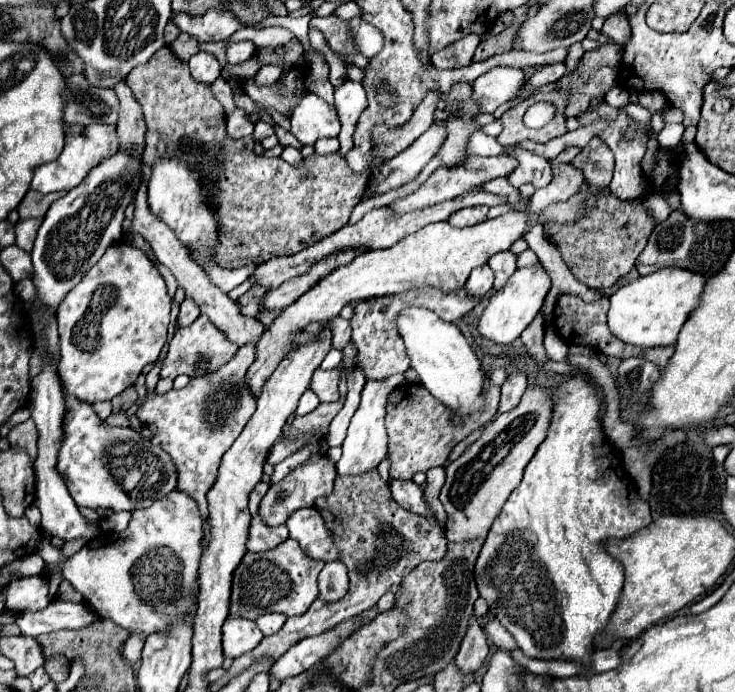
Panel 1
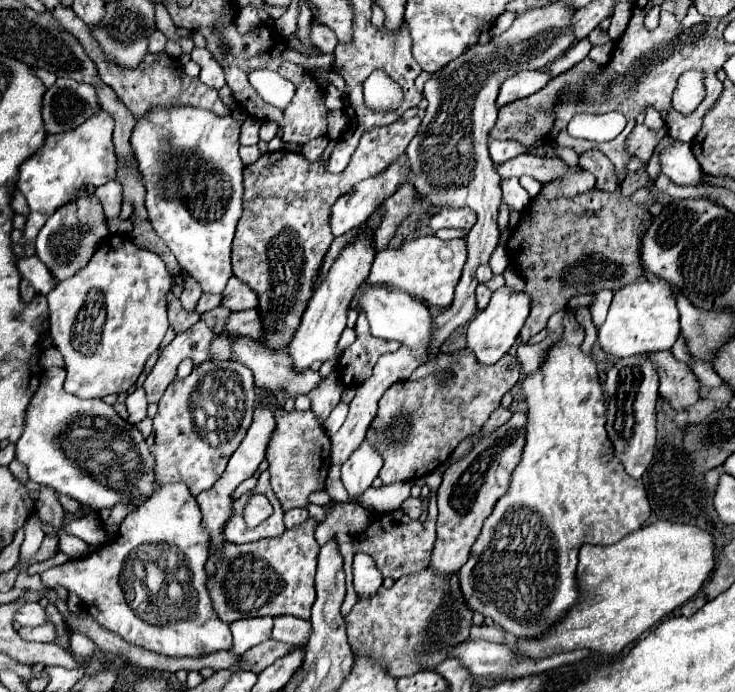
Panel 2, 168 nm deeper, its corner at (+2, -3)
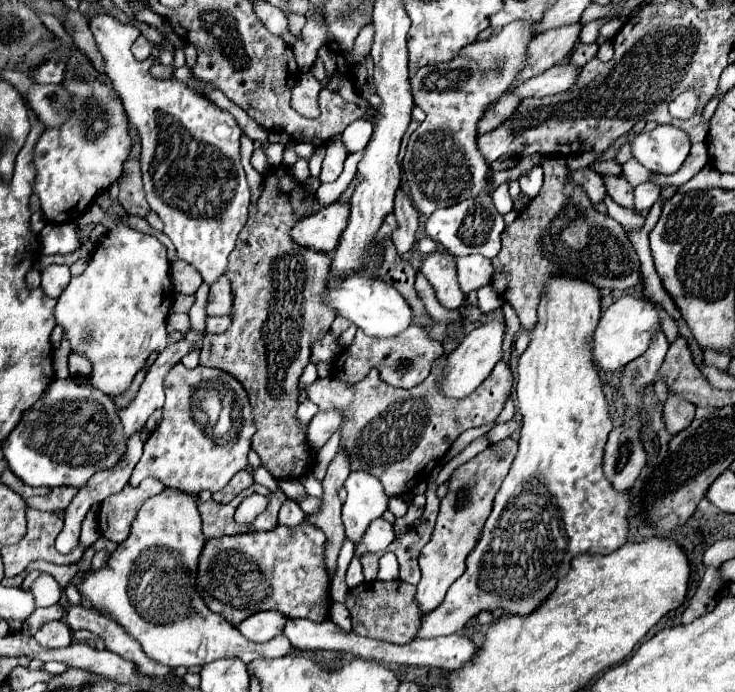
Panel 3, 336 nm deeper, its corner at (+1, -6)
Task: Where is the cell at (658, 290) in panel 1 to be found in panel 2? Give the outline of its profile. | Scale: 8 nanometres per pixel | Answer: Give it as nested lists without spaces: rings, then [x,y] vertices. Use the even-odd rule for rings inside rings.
[[[639,278],[637,282],[615,292],[609,314],[599,328],[599,346],[607,354],[615,354],[619,358],[651,354],[659,350],[671,350],[671,346],[679,338],[679,310],[677,310],[677,288],[663,280],[647,280]]]

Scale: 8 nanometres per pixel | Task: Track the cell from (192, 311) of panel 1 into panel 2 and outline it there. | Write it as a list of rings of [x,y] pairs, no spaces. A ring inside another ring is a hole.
[[[189,278],[189,280],[185,280],[185,288],[183,288],[183,294],[179,296],[181,298],[181,304],[183,304],[183,308],[187,310],[187,312],[195,312],[195,306],[197,306],[197,302],[199,302],[199,298],[201,298],[201,286],[193,280],[193,278]]]

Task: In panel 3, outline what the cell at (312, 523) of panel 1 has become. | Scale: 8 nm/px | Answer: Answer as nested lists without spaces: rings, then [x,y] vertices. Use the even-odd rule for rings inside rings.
[[[292,499],[284,501],[284,505],[280,509],[280,523],[282,525],[300,525],[304,521],[304,517],[306,517],[306,513],[298,507],[296,501],[292,501]]]

